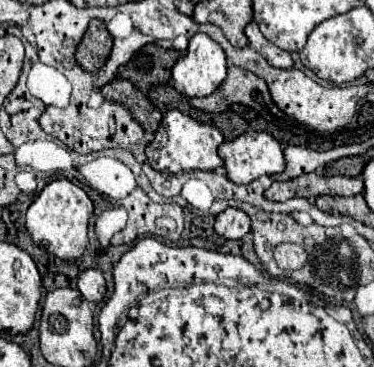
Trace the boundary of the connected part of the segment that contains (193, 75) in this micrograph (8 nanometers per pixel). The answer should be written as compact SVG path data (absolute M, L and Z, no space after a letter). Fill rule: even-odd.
M205 33L189 39L187 55L171 69L173 87L185 97L207 97L227 77L227 57L219 43Z

